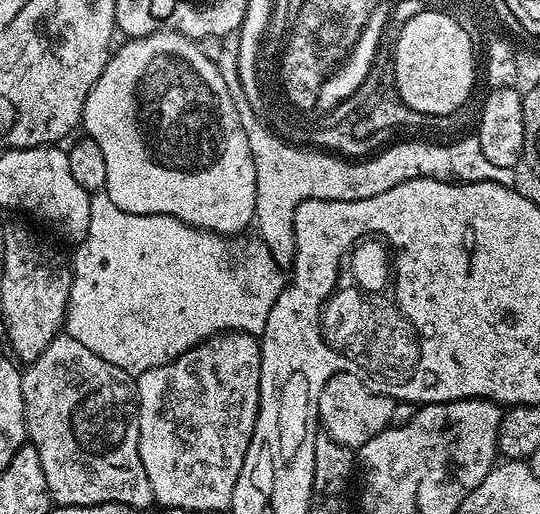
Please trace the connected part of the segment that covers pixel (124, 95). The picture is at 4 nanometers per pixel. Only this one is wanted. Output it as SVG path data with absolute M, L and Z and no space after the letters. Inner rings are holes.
M159 29L153 35L142 39L129 39L118 46L110 54L107 65L95 81L91 93L85 102L81 114L84 134L93 139L99 149L103 149L103 157L107 160L107 181L104 194L119 205L119 209L139 213L140 215L170 215L192 227L202 227L204 231L214 231L222 237L233 237L236 231L252 224L255 219L255 165L251 157L251 149L247 145L247 133L243 129L243 121L239 121L239 113L235 113L235 105L231 102L231 93L227 93L227 84L219 73L216 62L204 51L202 44L186 35L178 35L176 31Z

